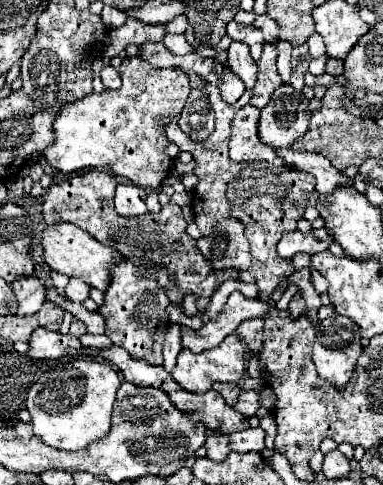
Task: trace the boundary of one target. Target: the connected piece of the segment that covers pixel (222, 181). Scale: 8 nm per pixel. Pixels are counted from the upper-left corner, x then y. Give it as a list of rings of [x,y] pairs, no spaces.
[[[207,84],[205,92],[209,94],[209,102],[215,110],[215,130],[209,136],[209,140],[205,144],[195,144],[187,140],[176,119],[165,126],[165,136],[169,136],[169,142],[177,144],[179,150],[189,150],[195,158],[197,166],[193,174],[199,178],[199,182],[193,192],[193,212],[195,212],[195,224],[199,226],[201,234],[203,236],[209,234],[211,220],[219,220],[227,216],[239,218],[245,224],[245,236],[251,244],[251,254],[253,254],[251,274],[261,290],[259,298],[269,300],[271,292],[279,286],[279,282],[295,274],[293,262],[277,256],[277,242],[281,240],[283,234],[297,228],[297,220],[303,218],[307,198],[315,190],[315,180],[313,176],[287,166],[271,166],[265,162],[251,162],[251,164],[231,162],[227,154],[231,120],[239,108],[249,103],[252,91],[246,89],[237,104],[233,106],[223,102],[219,88],[215,84]]]

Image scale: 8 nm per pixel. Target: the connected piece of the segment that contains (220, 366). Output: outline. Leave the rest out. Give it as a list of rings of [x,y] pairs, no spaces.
[[[229,334],[217,348],[211,348],[211,350],[205,350],[205,352],[199,352],[199,354],[193,354],[189,350],[181,350],[181,354],[177,356],[177,366],[175,366],[171,376],[187,392],[201,392],[201,394],[209,392],[213,382],[237,384],[243,378],[243,372],[245,372],[243,354],[245,354],[245,346],[243,346],[241,338],[235,336],[235,334]]]

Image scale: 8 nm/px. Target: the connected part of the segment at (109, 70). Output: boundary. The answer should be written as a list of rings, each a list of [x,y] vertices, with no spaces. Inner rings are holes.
[[[105,66],[105,68],[101,70],[101,80],[103,80],[105,88],[109,88],[109,90],[117,90],[117,88],[121,88],[119,72],[117,72],[113,66]]]

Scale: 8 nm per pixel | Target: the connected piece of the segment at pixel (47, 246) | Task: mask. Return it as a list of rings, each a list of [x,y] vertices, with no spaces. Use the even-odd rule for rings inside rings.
[[[57,224],[53,228],[45,228],[43,232],[43,260],[61,274],[67,276],[75,276],[85,280],[89,286],[97,288],[99,292],[105,292],[111,280],[111,270],[113,266],[117,266],[121,262],[121,254],[117,254],[113,248],[103,246],[101,242],[97,242],[93,236],[89,236],[85,230],[73,226],[73,224]]]

